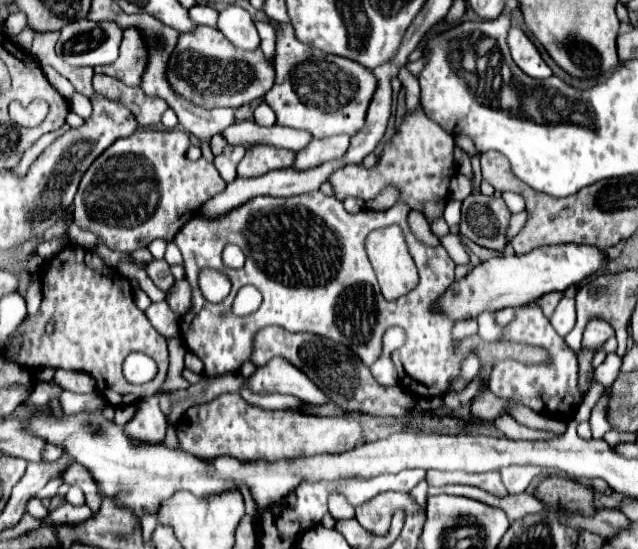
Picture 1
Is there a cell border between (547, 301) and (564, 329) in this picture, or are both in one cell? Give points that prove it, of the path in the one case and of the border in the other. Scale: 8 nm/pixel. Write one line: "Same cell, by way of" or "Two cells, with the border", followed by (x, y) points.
Two cells, with the border (549, 318), (552, 318), (552, 315), (554, 314), (556, 307), (560, 304), (560, 301), (565, 297)

